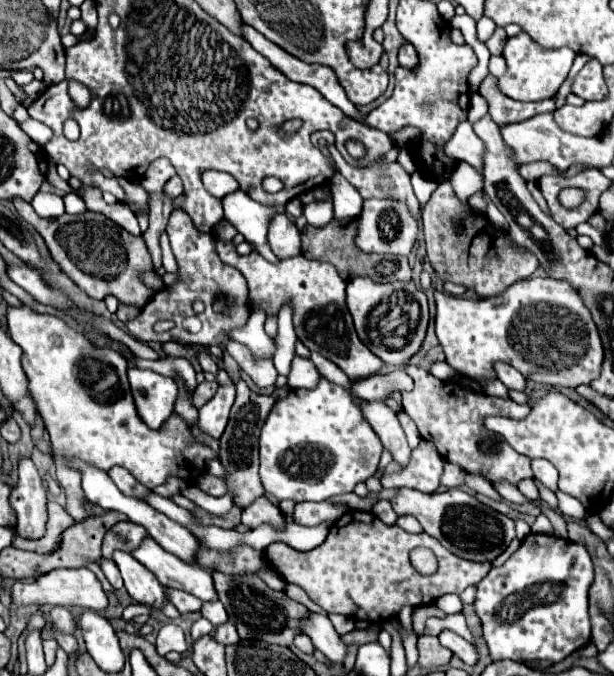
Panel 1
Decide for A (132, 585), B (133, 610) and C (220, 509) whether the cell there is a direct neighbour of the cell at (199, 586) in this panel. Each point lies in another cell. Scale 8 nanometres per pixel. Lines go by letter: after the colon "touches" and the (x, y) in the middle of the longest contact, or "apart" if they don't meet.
A: touches (147, 568)
B: apart
C: apart

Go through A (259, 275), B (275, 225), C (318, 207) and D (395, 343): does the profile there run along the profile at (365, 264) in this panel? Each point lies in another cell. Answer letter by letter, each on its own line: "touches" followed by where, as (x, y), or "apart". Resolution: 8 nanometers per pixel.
A: touches (328, 263)
B: touches (301, 243)
C: touches (322, 226)
D: touches (376, 282)

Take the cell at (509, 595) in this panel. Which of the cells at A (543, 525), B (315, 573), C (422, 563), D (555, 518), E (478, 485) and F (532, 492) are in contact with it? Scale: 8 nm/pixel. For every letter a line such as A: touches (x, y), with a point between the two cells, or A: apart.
A: touches (541, 533)
B: touches (484, 576)
C: apart
D: touches (559, 536)
E: apart
F: apart

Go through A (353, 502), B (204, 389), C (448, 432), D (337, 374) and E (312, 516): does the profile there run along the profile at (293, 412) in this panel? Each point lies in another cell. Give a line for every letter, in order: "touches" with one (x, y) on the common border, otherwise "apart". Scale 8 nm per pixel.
A: touches (339, 494)
B: apart
C: apart
D: touches (336, 383)
E: touches (312, 501)

